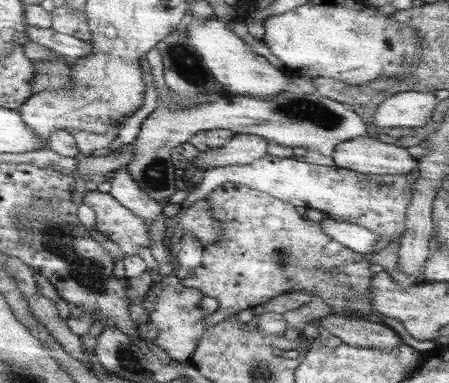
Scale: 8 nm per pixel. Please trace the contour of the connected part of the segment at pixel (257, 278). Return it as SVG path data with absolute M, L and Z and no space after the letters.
M226 183L209 196L206 196L213 217L221 221L220 237L203 249L200 265L182 274L183 286L195 288L204 296L214 298L219 308L206 316L208 326L219 324L229 316L236 316L240 311L259 304L265 304L272 298L293 292L311 293L313 298L329 305L331 314L345 318L365 318L373 313L371 296L371 279L376 274L371 270L371 263L350 248L339 244L324 233L319 222L305 220L299 216L291 204L283 200L272 199L269 195L249 189L244 185Z

